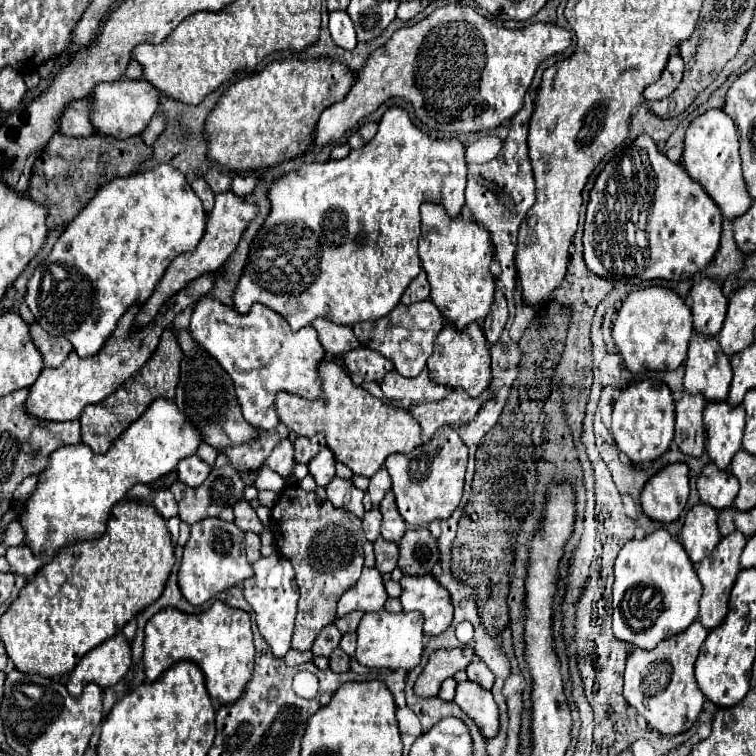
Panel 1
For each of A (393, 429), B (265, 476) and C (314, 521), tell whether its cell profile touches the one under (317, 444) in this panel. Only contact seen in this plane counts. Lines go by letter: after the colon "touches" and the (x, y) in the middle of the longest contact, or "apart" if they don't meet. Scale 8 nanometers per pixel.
A: touches (316, 434)
B: apart
C: apart

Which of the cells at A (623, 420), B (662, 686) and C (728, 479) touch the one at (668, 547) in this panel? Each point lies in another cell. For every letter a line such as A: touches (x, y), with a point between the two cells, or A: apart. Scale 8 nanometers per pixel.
A: apart
B: touches (663, 639)
C: apart

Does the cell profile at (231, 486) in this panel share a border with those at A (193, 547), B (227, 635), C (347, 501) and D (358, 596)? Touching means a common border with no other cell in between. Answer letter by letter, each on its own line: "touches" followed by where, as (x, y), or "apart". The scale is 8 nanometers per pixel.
A: touches (204, 518)
B: apart
C: apart
D: apart

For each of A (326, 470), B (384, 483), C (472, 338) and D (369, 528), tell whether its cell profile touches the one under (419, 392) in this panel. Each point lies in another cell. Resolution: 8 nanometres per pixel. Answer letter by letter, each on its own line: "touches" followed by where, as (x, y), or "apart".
A: apart
B: apart
C: touches (436, 382)
D: apart

